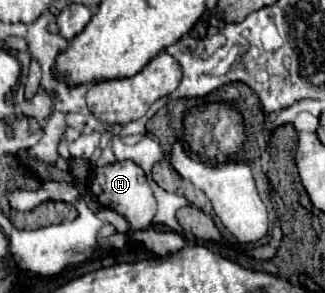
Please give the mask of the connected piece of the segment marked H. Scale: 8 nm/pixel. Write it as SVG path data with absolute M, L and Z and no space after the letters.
M116 161L116 163L104 165L104 167L96 167L90 189L98 197L102 207L108 207L108 209L120 213L122 217L126 217L134 231L148 229L152 225L152 217L156 213L156 201L154 201L152 189L148 185L148 179L146 179L142 167L136 165L134 161Z

